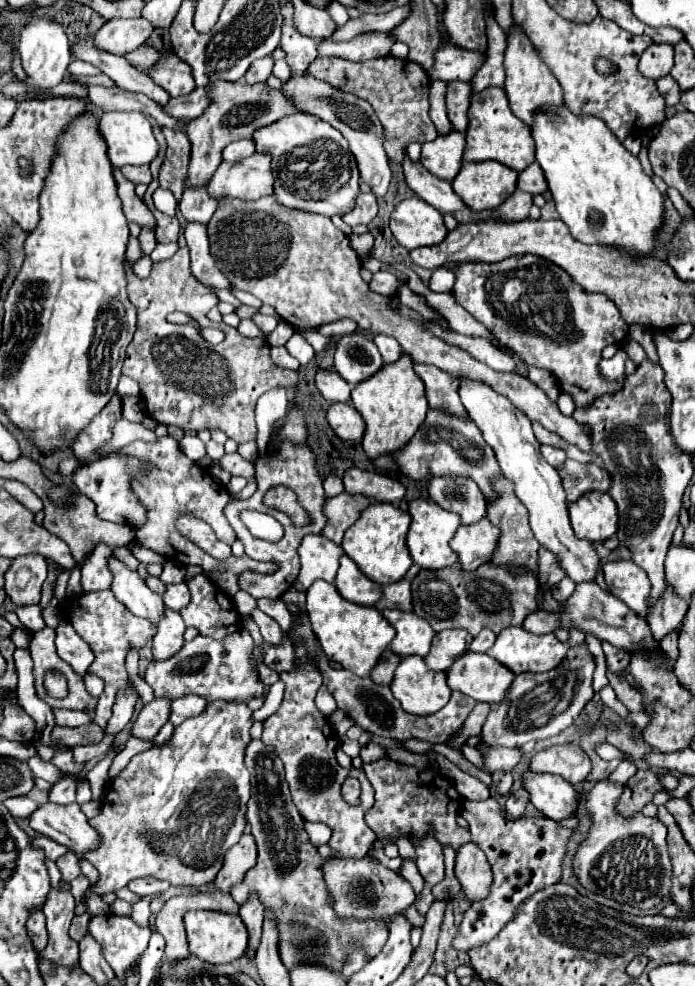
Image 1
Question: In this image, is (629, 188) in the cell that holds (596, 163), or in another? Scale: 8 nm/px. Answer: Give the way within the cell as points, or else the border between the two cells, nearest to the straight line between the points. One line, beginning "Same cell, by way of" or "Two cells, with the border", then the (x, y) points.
Same cell, by way of (625, 180)

